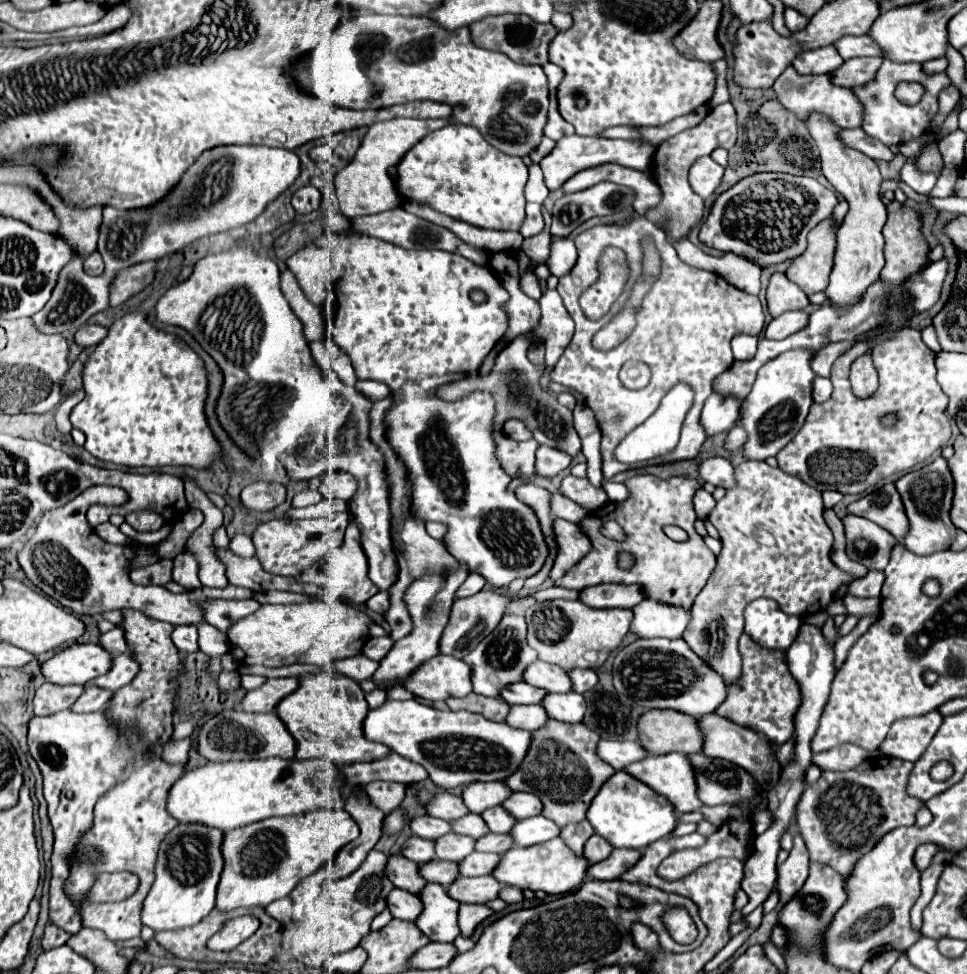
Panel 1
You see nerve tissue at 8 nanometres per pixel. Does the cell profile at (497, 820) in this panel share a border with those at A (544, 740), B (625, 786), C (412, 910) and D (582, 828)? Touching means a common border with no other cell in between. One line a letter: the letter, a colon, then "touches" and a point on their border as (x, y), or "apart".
A: apart
B: apart
C: apart
D: apart

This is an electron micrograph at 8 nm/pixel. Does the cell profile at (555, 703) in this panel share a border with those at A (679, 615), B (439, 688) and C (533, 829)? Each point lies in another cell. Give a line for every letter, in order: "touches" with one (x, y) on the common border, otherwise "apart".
A: apart
B: apart
C: apart

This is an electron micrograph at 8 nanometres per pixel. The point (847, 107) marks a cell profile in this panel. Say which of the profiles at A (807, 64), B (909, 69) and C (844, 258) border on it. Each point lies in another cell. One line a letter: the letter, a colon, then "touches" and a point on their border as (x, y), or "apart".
A: touches (807, 74)
B: touches (859, 104)
C: touches (826, 117)

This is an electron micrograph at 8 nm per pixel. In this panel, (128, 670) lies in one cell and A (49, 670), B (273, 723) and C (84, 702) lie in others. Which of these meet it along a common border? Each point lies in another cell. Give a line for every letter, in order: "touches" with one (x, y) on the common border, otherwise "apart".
A: touches (100, 674)
B: apart
C: touches (99, 688)

